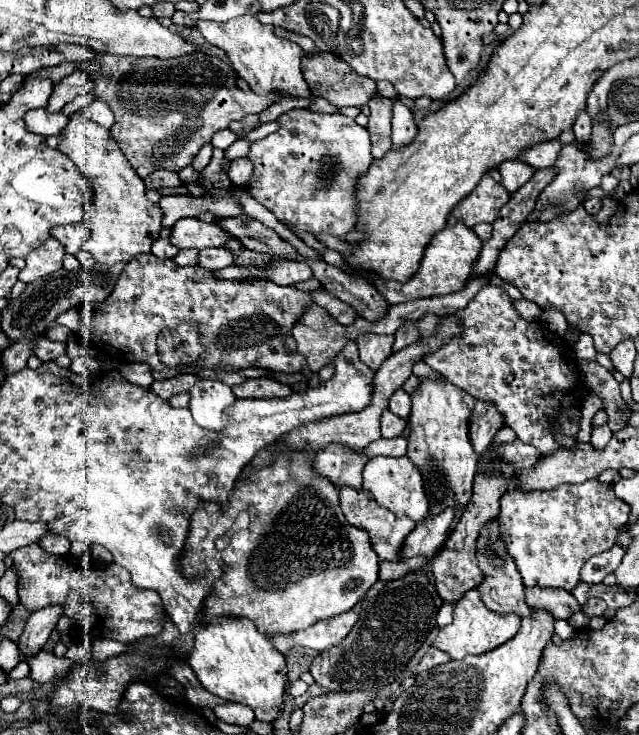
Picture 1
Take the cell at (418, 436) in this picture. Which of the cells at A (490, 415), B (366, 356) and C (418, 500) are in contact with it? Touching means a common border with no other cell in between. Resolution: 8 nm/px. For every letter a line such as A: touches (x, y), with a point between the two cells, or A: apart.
A: touches (469, 431)
B: apart
C: touches (422, 480)

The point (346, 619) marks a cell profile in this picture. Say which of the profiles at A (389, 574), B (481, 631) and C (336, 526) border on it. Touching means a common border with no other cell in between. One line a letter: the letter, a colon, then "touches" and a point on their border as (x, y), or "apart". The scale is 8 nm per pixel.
A: apart
B: apart
C: touches (321, 620)

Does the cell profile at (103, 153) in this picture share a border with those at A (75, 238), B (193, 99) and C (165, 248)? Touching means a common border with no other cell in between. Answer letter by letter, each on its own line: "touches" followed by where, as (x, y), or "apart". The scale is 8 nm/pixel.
A: touches (89, 232)
B: touches (124, 156)
C: touches (152, 244)

